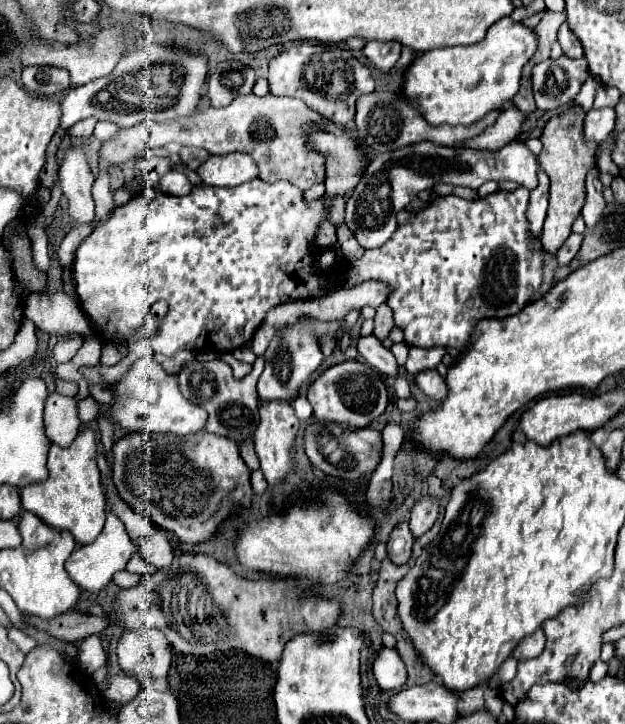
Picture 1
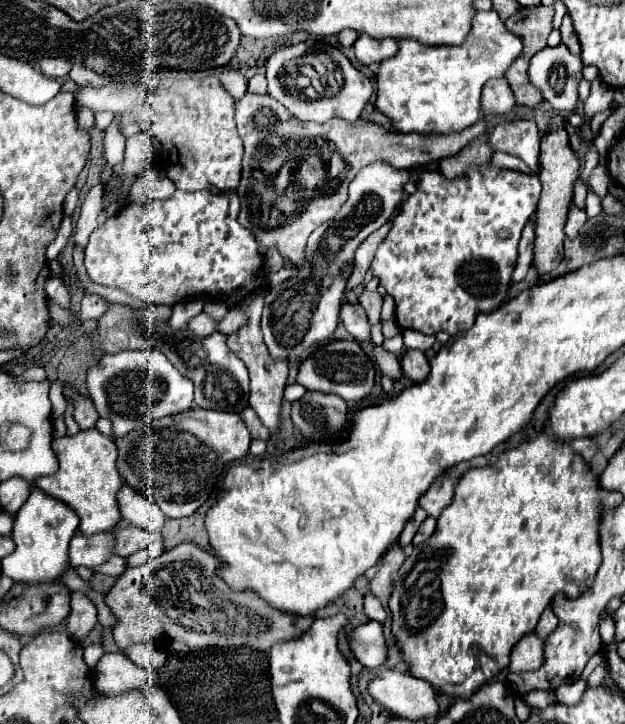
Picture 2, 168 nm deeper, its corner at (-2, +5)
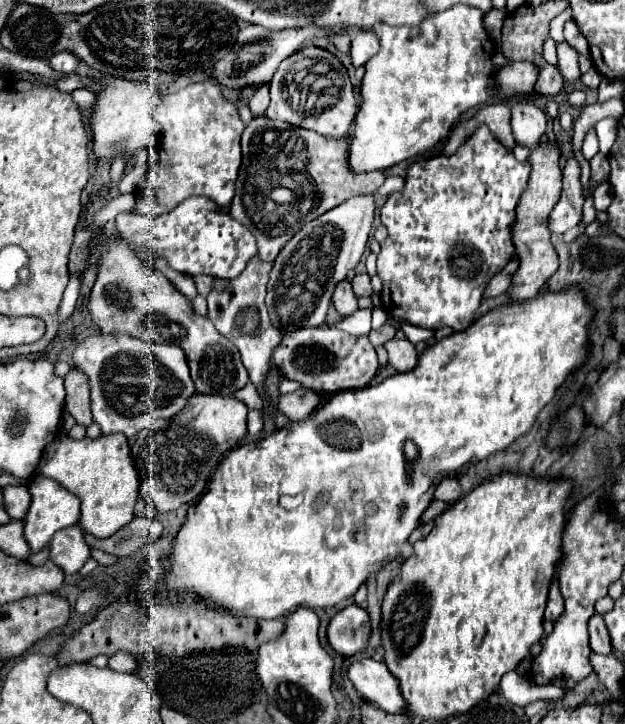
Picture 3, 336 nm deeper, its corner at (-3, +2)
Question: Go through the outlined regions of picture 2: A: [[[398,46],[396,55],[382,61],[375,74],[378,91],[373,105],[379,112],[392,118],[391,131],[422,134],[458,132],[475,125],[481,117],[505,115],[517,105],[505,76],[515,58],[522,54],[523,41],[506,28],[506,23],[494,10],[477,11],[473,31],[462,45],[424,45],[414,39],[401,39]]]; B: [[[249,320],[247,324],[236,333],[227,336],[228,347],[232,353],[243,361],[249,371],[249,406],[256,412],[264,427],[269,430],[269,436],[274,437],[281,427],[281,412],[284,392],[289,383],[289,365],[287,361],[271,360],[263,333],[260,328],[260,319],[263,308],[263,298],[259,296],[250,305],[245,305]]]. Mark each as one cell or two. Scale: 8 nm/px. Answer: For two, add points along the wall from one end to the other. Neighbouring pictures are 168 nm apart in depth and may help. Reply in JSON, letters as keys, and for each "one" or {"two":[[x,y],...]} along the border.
{"A":{"two":[[504,77],[490,79],[482,87],[484,92],[480,100],[480,114],[482,116]]},"B":"one"}

